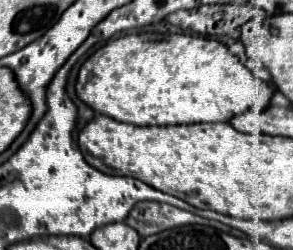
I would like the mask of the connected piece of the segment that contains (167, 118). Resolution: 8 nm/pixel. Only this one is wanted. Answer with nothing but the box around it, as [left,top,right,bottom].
[76,34,274,126]

